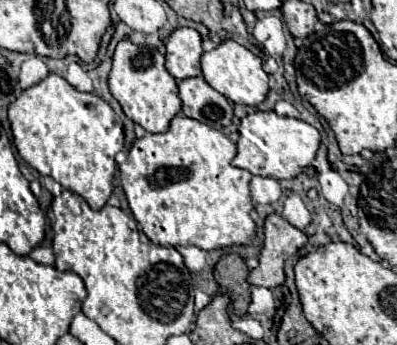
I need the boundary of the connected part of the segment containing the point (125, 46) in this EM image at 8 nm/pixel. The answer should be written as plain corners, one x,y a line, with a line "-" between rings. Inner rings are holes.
121,40
117,44
117,48
115,48
113,68
109,72
109,90
111,90
113,98
121,104
125,116
129,120
133,120
135,124
141,124
147,132
167,132
169,130
169,122
181,110
181,98
179,98
177,82
165,68
165,56
159,50
155,50
155,48
137,46
131,40

